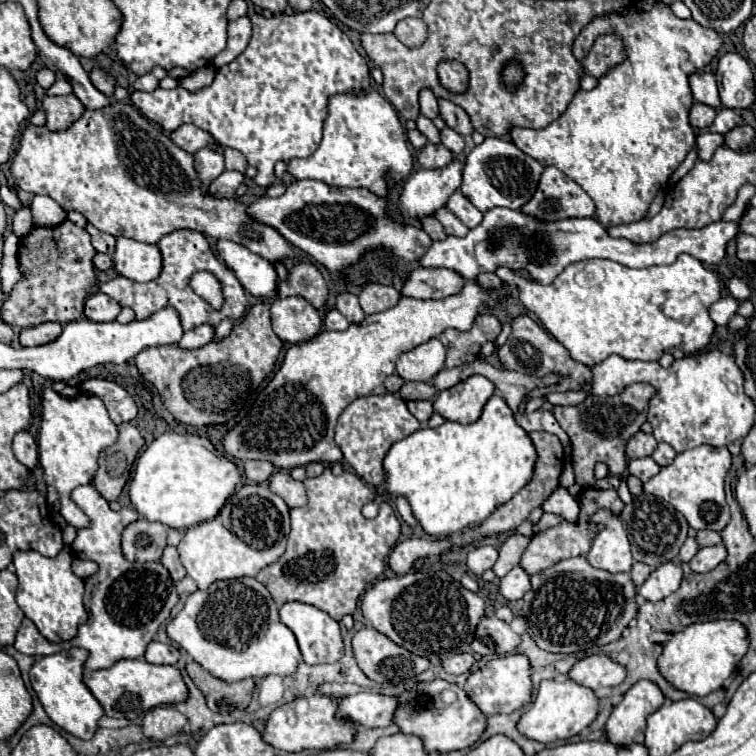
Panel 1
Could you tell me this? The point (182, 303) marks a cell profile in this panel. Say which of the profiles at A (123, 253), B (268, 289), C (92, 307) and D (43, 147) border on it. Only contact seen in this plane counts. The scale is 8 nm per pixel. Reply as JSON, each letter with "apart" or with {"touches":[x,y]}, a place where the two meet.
{"A":{"touches":[151,279]},"B":{"touches":[228,267]},"C":{"touches":[110,297]},"D":{"touches":[184,228]}}

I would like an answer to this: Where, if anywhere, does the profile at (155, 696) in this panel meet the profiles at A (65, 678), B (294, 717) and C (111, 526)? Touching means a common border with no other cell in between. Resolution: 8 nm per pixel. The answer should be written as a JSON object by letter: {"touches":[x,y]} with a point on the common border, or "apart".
{"A":{"touches":[91,693]},"B":"apart","C":{"touches":[114,663]}}

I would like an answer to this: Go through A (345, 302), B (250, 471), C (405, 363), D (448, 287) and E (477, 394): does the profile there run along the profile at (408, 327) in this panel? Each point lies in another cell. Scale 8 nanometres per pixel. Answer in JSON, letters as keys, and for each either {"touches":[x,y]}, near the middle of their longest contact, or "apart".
{"A":{"touches":[359,322]},"B":{"touches":[261,460]},"C":{"touches":[411,349]},"D":{"touches":[435,299]},"E":"apart"}

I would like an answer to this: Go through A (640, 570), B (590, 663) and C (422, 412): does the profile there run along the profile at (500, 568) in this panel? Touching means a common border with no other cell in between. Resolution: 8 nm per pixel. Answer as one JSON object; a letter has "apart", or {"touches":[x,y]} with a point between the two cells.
{"A":"apart","B":"apart","C":"apart"}

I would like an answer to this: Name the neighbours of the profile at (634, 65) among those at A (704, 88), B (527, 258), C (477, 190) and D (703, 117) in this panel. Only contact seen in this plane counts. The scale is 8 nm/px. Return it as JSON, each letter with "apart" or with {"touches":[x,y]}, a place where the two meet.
{"A":{"touches":[690,86]},"B":{"touches":[600,222]},"C":{"touches":[524,152]},"D":{"touches":[688,117]}}

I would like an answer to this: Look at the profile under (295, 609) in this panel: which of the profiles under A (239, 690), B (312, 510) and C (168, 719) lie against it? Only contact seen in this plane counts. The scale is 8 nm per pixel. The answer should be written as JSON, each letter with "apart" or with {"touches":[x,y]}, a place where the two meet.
{"A":"apart","B":{"touches":[314,607]},"C":"apart"}

